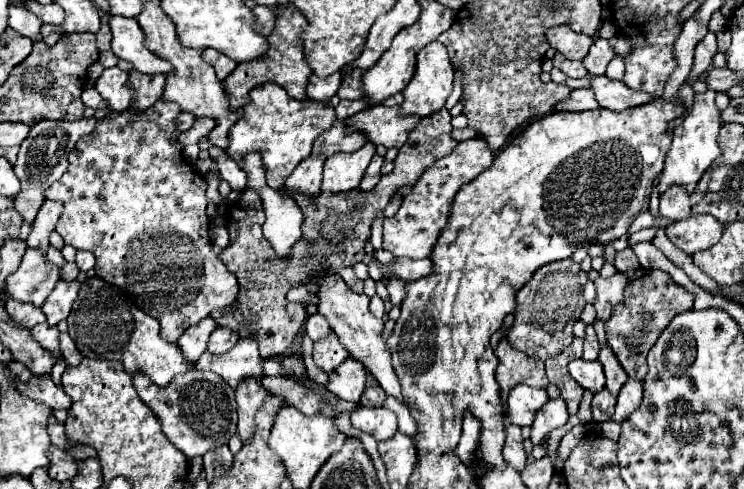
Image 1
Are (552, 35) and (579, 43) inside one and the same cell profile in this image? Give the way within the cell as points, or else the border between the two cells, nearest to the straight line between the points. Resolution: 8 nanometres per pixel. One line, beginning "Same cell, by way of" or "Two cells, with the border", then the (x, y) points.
Same cell, by way of (565, 40)

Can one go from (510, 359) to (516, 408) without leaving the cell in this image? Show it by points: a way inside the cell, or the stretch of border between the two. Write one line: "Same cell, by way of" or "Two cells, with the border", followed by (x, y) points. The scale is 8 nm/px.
Two cells, with the border (505, 405), (507, 403), (507, 398), (509, 398), (509, 392), (517, 384), (528, 384), (529, 386), (535, 388), (546, 389)

